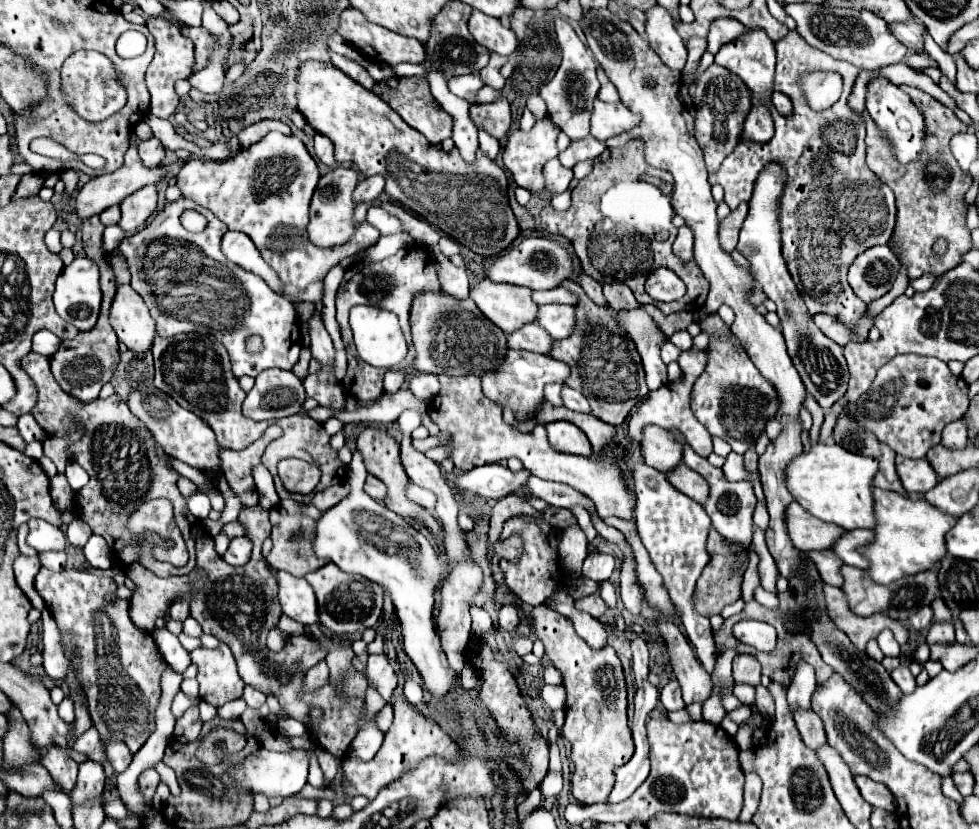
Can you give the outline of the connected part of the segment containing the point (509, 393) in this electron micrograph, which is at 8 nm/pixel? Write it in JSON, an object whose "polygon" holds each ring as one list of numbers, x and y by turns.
{"polygon":[[507,350,503,362,493,372,483,374,481,382,483,382,485,396,489,396,491,400,497,400,505,406,511,406,515,410,517,420,525,422,525,420,529,420,529,416,537,408,537,404,541,404,543,386,547,382,563,384,567,376,569,376,569,366,551,356,535,354,535,352,527,352,527,350]]}

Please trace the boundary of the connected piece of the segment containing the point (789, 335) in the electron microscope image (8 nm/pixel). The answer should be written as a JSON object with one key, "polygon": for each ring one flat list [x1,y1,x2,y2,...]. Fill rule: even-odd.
{"polygon":[[771,164,765,168,753,190,753,198,749,200,749,214,743,222,741,236,737,250,751,262,755,278,761,286,761,290,777,304,777,314,781,320,783,336,787,342,789,356,807,388,809,394,815,396,821,408,831,408,845,392,847,392,847,362,843,358,843,350,833,340,825,338,823,332,813,324,813,318,809,316,805,302,801,300,801,294,795,288,795,282,787,270,787,264,781,256,781,238,779,238,779,224,777,224,777,200,783,192,785,184,785,172,777,164]]}

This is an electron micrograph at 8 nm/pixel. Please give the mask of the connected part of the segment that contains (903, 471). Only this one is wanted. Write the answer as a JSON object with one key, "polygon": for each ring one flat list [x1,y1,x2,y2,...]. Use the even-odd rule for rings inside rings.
{"polygon":[[897,456,895,466,897,466,899,480,901,480,903,488,907,490,907,494,913,494,913,496,923,494,937,484,937,474,933,472,931,464,923,458,909,460,909,458]]}

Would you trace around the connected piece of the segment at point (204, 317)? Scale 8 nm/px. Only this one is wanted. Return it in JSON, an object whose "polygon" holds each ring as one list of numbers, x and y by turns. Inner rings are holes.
{"polygon":[[179,198,165,204,149,226,131,238,123,238,119,252,127,260,133,276,133,288,151,308,159,336,169,338,179,332,213,330,215,338,225,344,233,374,239,378,243,374,257,376,267,368,291,370,297,364,301,350,299,320,293,302,277,296,263,278,225,260,219,250,219,242,225,232,225,224,221,224,221,220,217,220,209,210,187,198],[185,210,197,210,203,214,207,218,207,228,199,234,187,232,179,220],[253,334,263,338,263,350,259,354,245,352,245,340]]}

